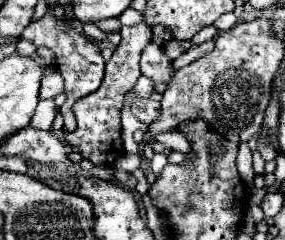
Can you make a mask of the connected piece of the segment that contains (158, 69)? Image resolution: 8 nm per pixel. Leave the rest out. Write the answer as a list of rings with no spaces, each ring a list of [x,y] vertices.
[[[150,42],[144,50],[142,50],[140,58],[140,70],[144,76],[148,76],[154,84],[170,84],[172,74],[176,72],[172,68],[172,60],[170,60],[170,70],[168,70],[168,56],[164,54],[164,48],[154,42]]]

